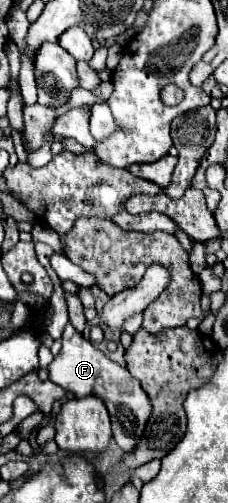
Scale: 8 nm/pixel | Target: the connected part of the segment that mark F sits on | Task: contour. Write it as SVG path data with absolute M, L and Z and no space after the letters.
M68 324L64 328L62 350L52 360L52 364L48 366L48 376L54 384L72 392L76 398L98 396L110 412L112 432L114 432L116 444L124 452L130 452L136 446L136 440L142 436L146 420L148 420L150 410L152 410L152 404L150 404L148 396L144 394L140 382L136 382L136 378L132 378L132 374L128 372L126 366L120 366L114 360L110 360L88 338L84 338L80 332L76 332L72 328L72 324Z

